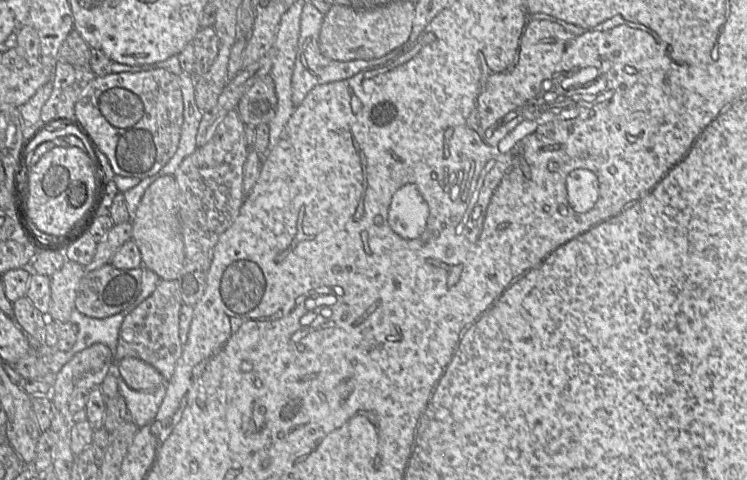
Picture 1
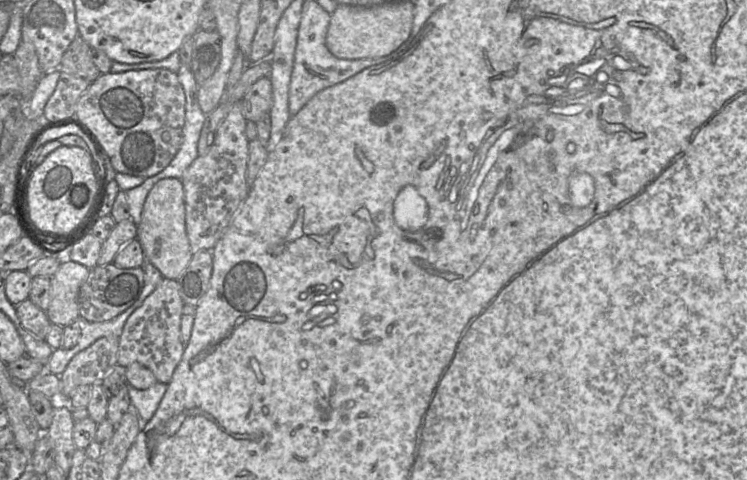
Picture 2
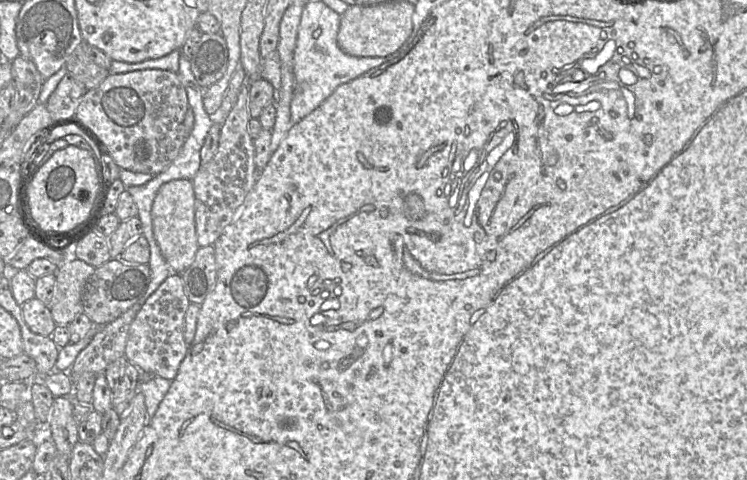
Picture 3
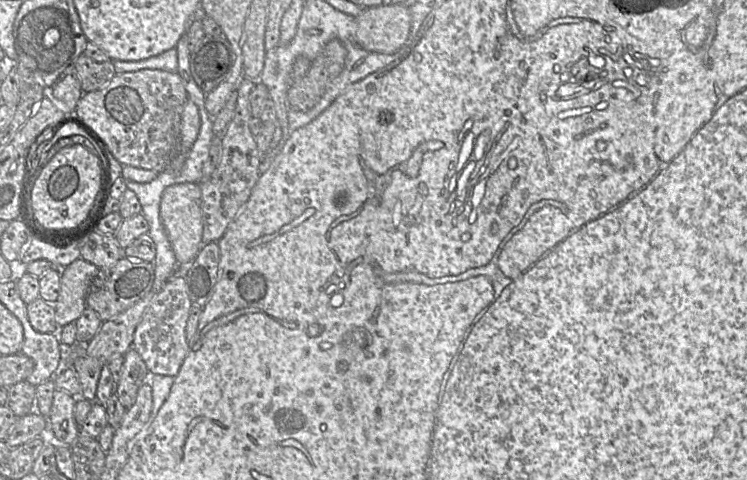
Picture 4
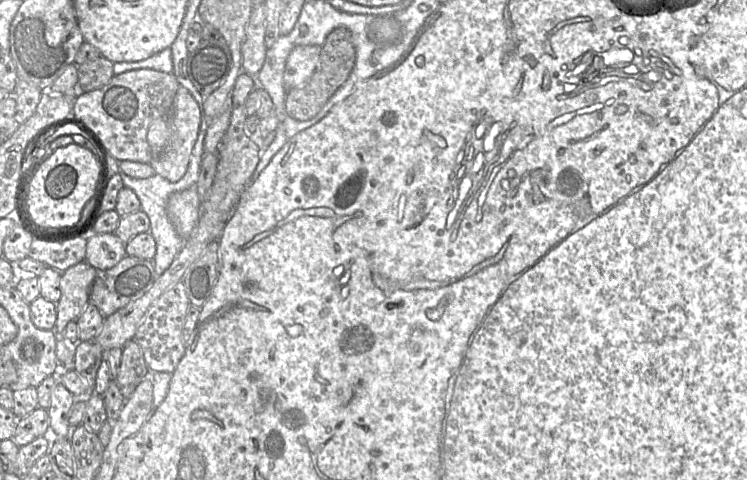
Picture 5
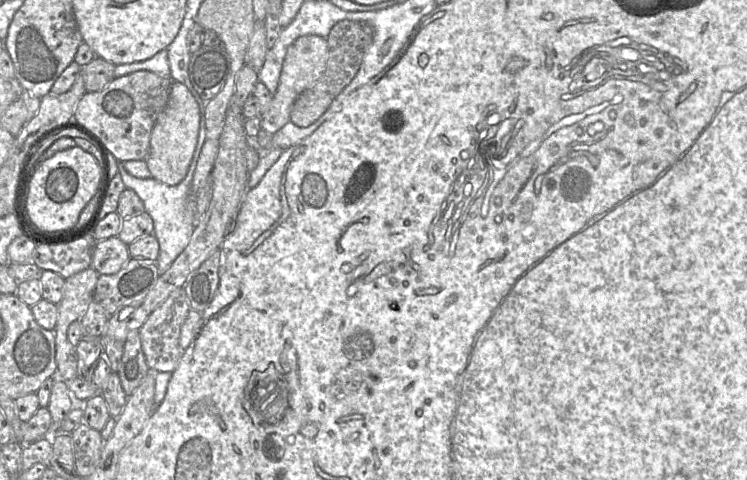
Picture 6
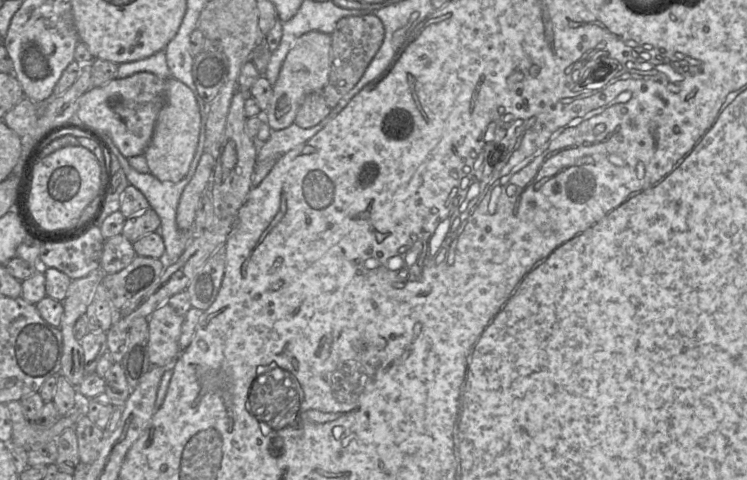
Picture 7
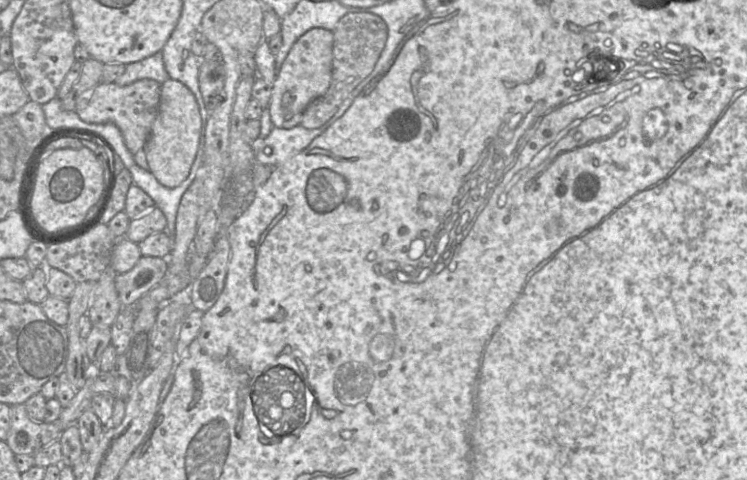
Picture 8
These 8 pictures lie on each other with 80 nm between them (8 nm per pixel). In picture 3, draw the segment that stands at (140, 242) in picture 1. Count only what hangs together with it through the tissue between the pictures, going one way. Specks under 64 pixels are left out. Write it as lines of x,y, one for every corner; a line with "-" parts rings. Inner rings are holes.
175,179
163,184
151,209
154,237
171,273
182,274
194,261
199,244
195,225
195,194
192,180

